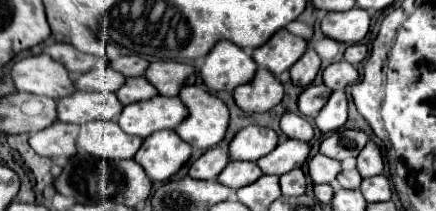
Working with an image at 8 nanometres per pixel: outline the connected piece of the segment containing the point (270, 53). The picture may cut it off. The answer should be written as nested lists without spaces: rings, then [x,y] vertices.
[[[280,29],[268,43],[254,49],[252,57],[260,67],[266,67],[276,77],[280,77],[304,55],[306,47],[308,47],[308,41],[304,37],[298,37],[286,29]]]

